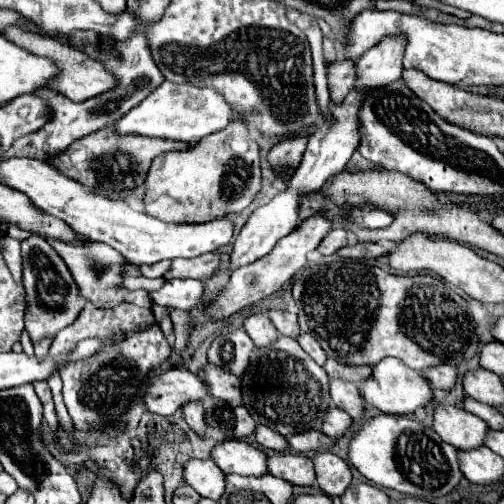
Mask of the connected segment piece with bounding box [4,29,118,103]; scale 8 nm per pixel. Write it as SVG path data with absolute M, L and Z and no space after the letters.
M8 29L8 33L4 33L4 35L12 43L28 49L30 53L36 53L40 57L52 57L52 61L56 61L56 65L60 65L60 81L56 83L56 91L76 103L98 97L102 93L108 93L108 91L116 89L116 85L118 85L116 77L110 71L106 71L106 67L98 59L92 59L90 55L86 55L84 51L80 51L68 43L62 43L62 41L56 41L52 37L44 37L38 33L24 33L24 29Z

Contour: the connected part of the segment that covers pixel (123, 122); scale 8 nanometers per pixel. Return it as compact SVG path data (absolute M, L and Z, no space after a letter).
M164 81L138 107L126 113L112 127L118 133L140 133L148 137L164 137L174 141L200 141L206 135L226 129L226 125L234 119L242 119L242 113L232 109L218 91L208 87L194 87L188 83Z

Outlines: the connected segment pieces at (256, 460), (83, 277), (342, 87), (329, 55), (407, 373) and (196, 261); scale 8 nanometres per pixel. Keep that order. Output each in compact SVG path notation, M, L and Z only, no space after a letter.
M230 439L230 441L218 443L212 449L210 457L224 473L254 475L254 477L268 473L266 455L242 439Z
M46 237L46 241L56 249L56 253L64 259L66 267L70 269L78 285L78 295L94 303L96 309L114 309L120 303L134 303L138 307L148 307L146 291L128 291L122 287L122 269L116 267L116 259L124 259L124 257L110 245L92 241L92 239L84 239L82 243L76 243L76 245L70 245L52 237Z
M338 61L332 67L328 67L328 87L334 103L340 103L348 95L354 81L356 81L356 69L352 61Z
M324 37L323 42L323 54L324 54L324 60L326 64L331 64L337 61L337 52L335 49L334 41Z
M386 357L372 367L372 375L360 383L360 393L368 405L390 415L408 415L432 401L432 387L428 385L428 381L424 381L418 371L408 369L402 361L396 361L394 357Z
M208 253L192 259L176 259L172 261L170 269L164 273L164 279L170 281L174 277L192 277L192 279L206 279L210 277L218 265L220 265L220 255L218 253Z

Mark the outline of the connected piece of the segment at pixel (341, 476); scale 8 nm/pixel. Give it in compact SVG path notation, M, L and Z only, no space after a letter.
M318 451L312 457L312 461L314 461L314 471L316 471L316 481L326 495L338 497L352 483L350 465L342 461L340 457L336 457L334 453Z

